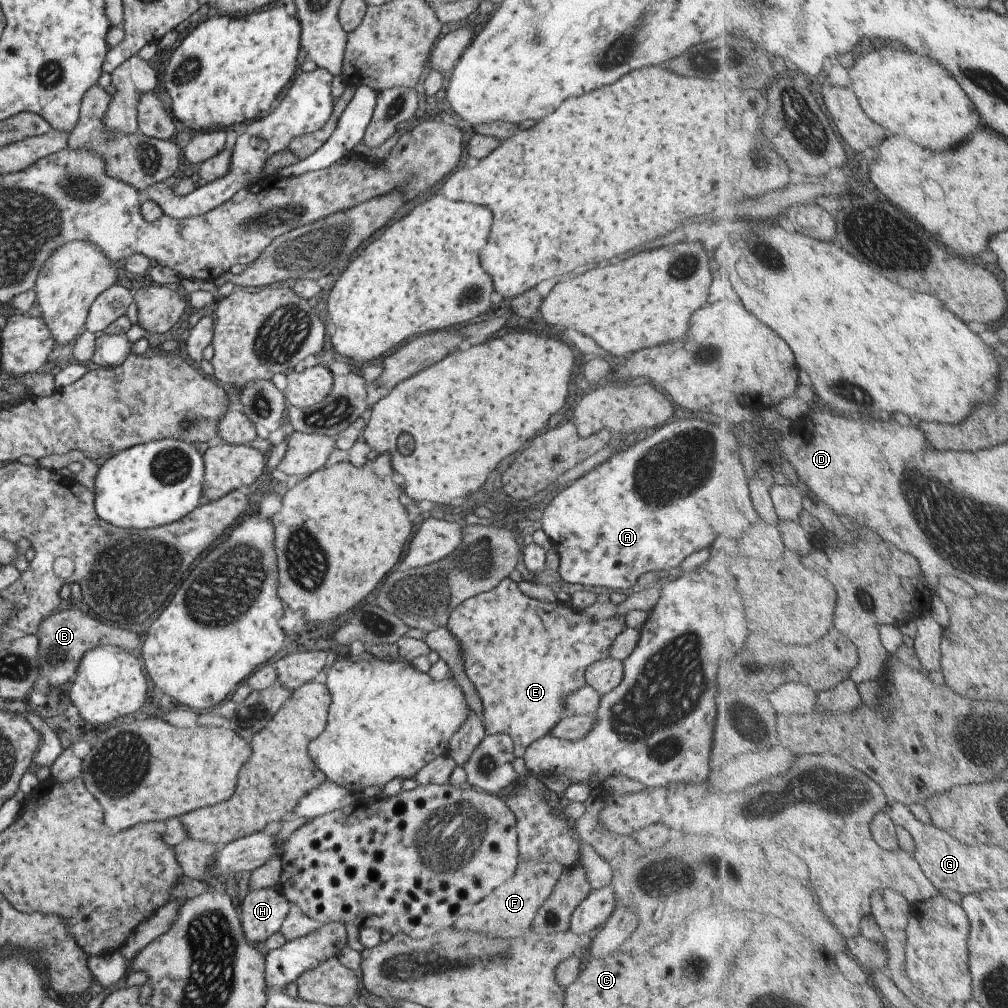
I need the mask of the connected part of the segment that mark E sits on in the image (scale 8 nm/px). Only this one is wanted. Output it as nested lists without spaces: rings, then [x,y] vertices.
[[[508,577],[502,578],[495,585],[495,588],[472,596],[461,602],[461,604],[458,604],[451,611],[451,614],[449,614],[448,621],[445,624],[445,628],[459,645],[463,674],[465,674],[465,678],[471,682],[473,690],[475,690],[477,696],[479,696],[479,702],[482,708],[480,719],[482,720],[484,733],[486,736],[497,733],[507,734],[512,740],[512,749],[515,757],[522,757],[526,746],[529,746],[534,740],[541,738],[543,735],[547,735],[551,727],[566,714],[566,709],[564,708],[566,696],[584,685],[584,672],[587,666],[593,664],[595,661],[603,660],[608,656],[608,648],[613,642],[613,637],[617,633],[620,633],[625,627],[624,619],[619,620],[615,617],[608,618],[607,620],[589,620],[588,616],[573,612],[570,607],[563,606],[561,599],[560,603],[555,602],[549,604],[548,602],[529,598],[518,589],[518,583],[511,581]]]

